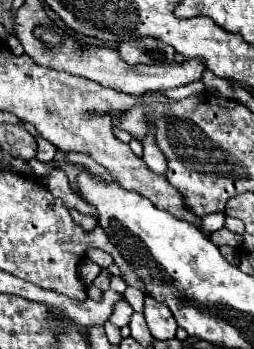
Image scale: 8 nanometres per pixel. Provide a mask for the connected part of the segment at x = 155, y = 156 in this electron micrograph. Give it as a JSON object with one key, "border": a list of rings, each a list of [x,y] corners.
{"border":[[[148,133],[148,137],[144,137],[142,141],[144,145],[144,155],[142,155],[142,161],[146,163],[146,167],[156,173],[156,175],[166,175],[168,171],[168,161],[166,157],[162,155],[162,151],[156,147],[156,143],[152,141],[152,135]]]}

